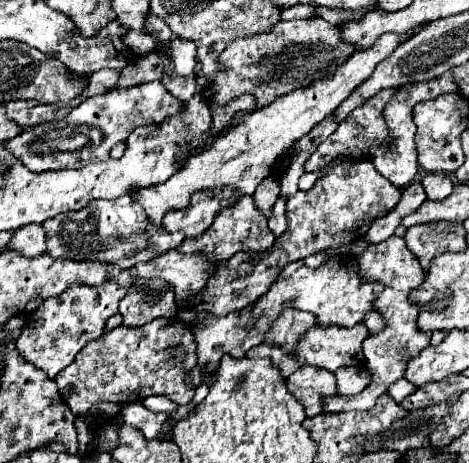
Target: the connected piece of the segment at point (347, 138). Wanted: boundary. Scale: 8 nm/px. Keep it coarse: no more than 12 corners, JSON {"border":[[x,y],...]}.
{"border":[[396,90],[356,108],[306,162],[320,172],[338,154],[370,160],[388,136],[382,118]]}

